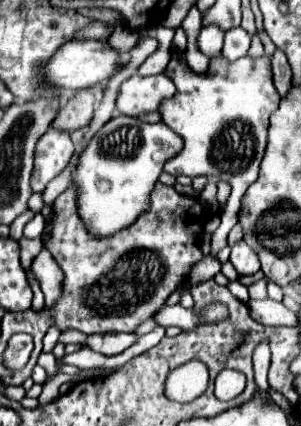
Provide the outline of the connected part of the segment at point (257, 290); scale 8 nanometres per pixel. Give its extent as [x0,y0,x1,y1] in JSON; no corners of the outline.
[248,277,268,299]

